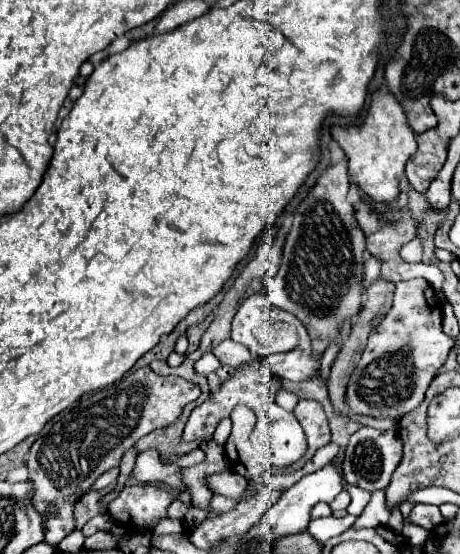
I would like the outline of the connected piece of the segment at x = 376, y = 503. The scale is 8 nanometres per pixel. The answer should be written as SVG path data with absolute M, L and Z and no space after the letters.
M375 492L371 496L371 502L369 506L366 506L362 514L353 524L354 528L365 528L365 526L385 526L389 520L389 510L385 508L385 502L383 502L383 492Z

